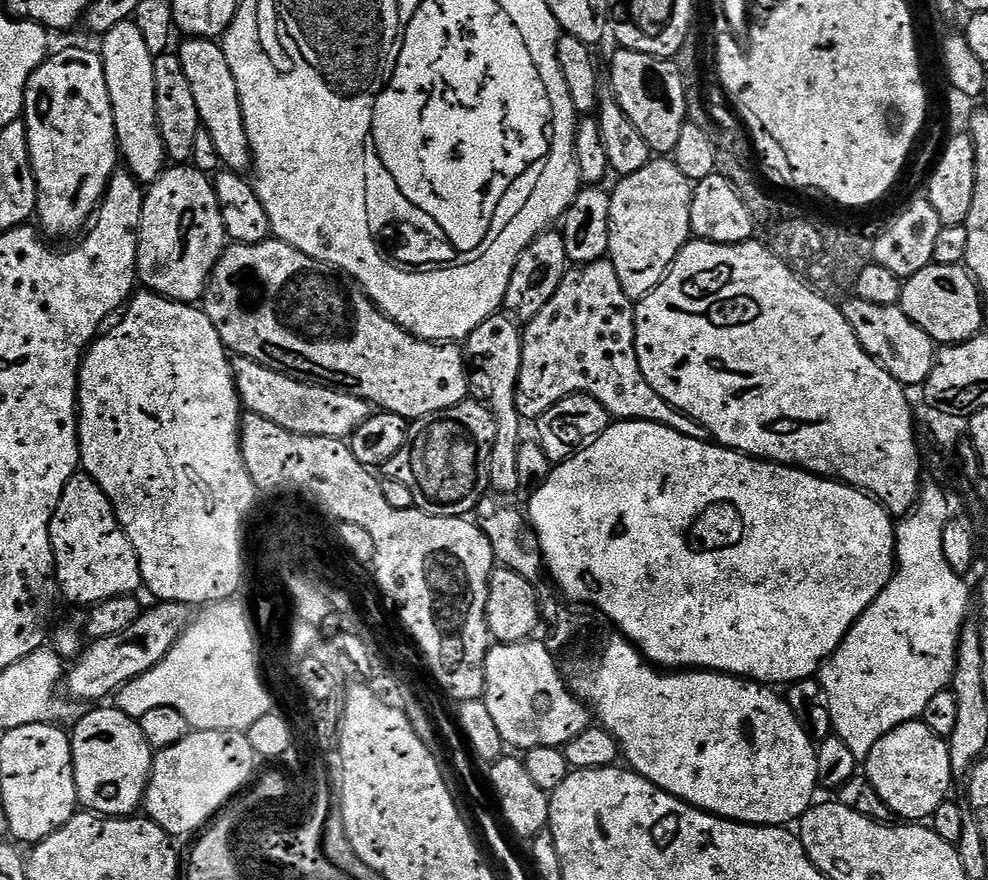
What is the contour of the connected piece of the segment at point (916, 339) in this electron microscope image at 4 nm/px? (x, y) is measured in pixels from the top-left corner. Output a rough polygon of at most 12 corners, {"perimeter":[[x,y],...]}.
{"perimeter":[[848,298],[866,354],[899,384],[923,386],[938,345],[899,306]]}

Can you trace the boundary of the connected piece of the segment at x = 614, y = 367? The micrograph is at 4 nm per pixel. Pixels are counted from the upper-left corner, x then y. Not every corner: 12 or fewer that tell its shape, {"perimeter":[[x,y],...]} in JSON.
{"perimeter":[[611,260],[569,270],[522,335],[516,409],[586,394],[709,439],[646,382]]}

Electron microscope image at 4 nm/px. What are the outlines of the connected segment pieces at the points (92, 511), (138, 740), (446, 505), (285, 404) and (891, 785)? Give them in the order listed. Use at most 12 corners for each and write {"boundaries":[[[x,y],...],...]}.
{"boundaries":[[[66,482],[50,538],[63,599],[141,591],[134,546],[98,482]],[[96,706],[71,729],[78,801],[97,816],[143,805],[154,749]],[[475,398],[411,421],[383,475],[421,512],[471,517],[494,414]],[[233,359],[241,405],[294,434],[347,441],[350,392]],[[923,719],[890,730],[862,768],[893,817],[924,822],[954,783]]]}

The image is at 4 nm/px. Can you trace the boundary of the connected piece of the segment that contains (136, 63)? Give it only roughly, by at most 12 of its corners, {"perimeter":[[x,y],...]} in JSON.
{"perimeter":[[135,19],[102,37],[116,143],[147,186],[164,172],[154,57]]}

